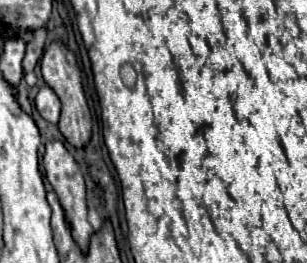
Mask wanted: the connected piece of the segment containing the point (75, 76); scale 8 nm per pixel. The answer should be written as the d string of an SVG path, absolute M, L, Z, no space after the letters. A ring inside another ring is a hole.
M59 40L51 42L51 46L45 50L43 58L41 58L41 74L45 84L59 96L61 100L61 120L59 120L59 132L65 136L65 140L75 146L75 148L83 148L89 140L91 140L91 112L83 94L83 86L81 86L81 72L77 68L77 60L75 54L61 44Z

